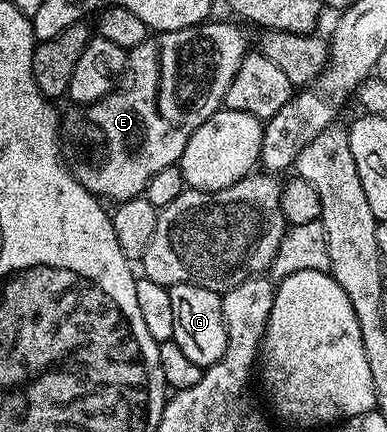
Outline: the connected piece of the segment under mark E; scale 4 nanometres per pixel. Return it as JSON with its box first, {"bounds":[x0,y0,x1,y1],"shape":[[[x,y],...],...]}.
{"bounds":[64,20,248,204],"shape":[[[207,20],[200,26],[183,30],[163,30],[157,36],[147,36],[135,50],[129,51],[125,75],[114,91],[85,107],[86,118],[90,121],[90,138],[94,142],[82,146],[82,126],[78,122],[71,124],[70,139],[64,142],[64,154],[75,178],[88,188],[90,194],[102,200],[111,198],[114,204],[139,197],[156,172],[181,159],[192,132],[223,109],[228,84],[232,84],[248,47],[240,27],[230,22],[214,21]]]}

